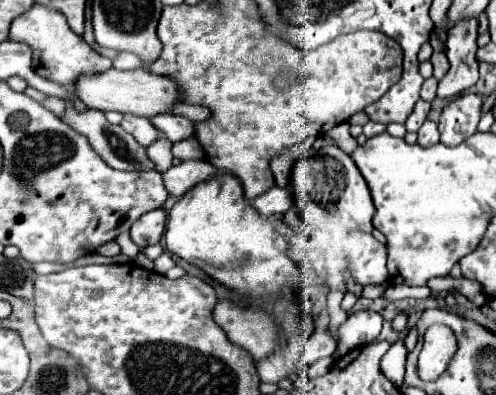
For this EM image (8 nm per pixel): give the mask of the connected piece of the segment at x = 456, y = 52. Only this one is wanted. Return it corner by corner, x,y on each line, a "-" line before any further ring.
469,17
455,21
455,25
447,31
447,59
451,67
439,81
437,97
455,97
477,83
477,29
479,19

